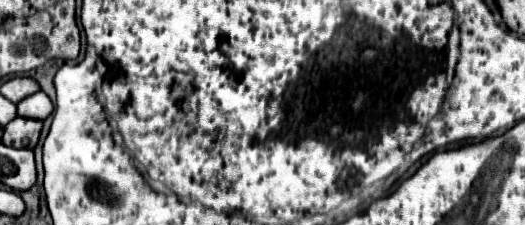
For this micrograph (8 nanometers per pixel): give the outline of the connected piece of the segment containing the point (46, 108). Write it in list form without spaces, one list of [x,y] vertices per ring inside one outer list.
[[[42,90],[30,98],[24,98],[18,104],[18,114],[24,118],[34,118],[34,120],[46,120],[52,114],[52,110],[54,110],[54,106]]]

